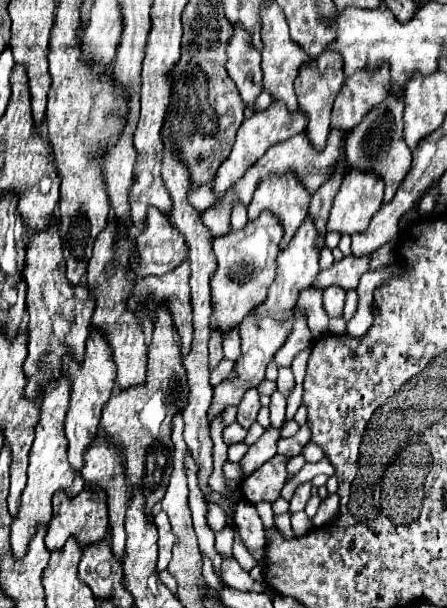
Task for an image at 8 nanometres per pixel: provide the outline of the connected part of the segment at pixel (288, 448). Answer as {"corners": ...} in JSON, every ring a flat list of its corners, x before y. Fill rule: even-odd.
{"corners":[[304,424,292,438,280,438,278,440,278,454,286,456,286,458,298,456,308,440,310,440,310,428,308,428,308,424]]}

